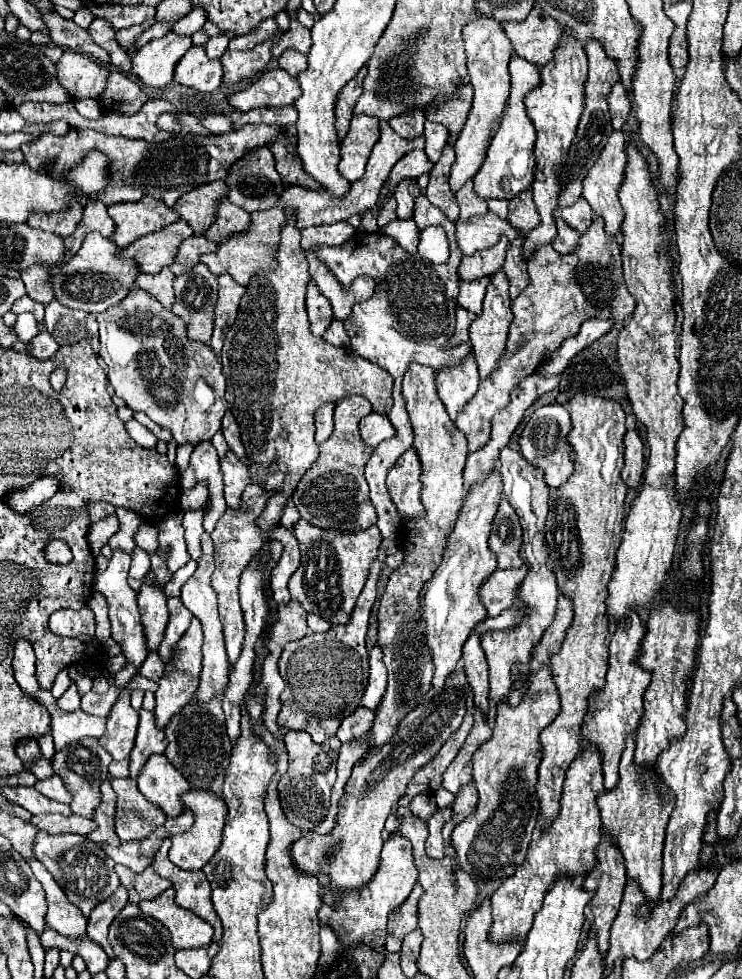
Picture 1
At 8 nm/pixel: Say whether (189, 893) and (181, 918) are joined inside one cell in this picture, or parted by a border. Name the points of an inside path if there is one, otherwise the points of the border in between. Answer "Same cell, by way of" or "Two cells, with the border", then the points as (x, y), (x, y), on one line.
Two cells, with the border (172, 887), (175, 890), (175, 901), (178, 906), (194, 912), (194, 914), (197, 914), (201, 919), (207, 920), (214, 927), (213, 941)

